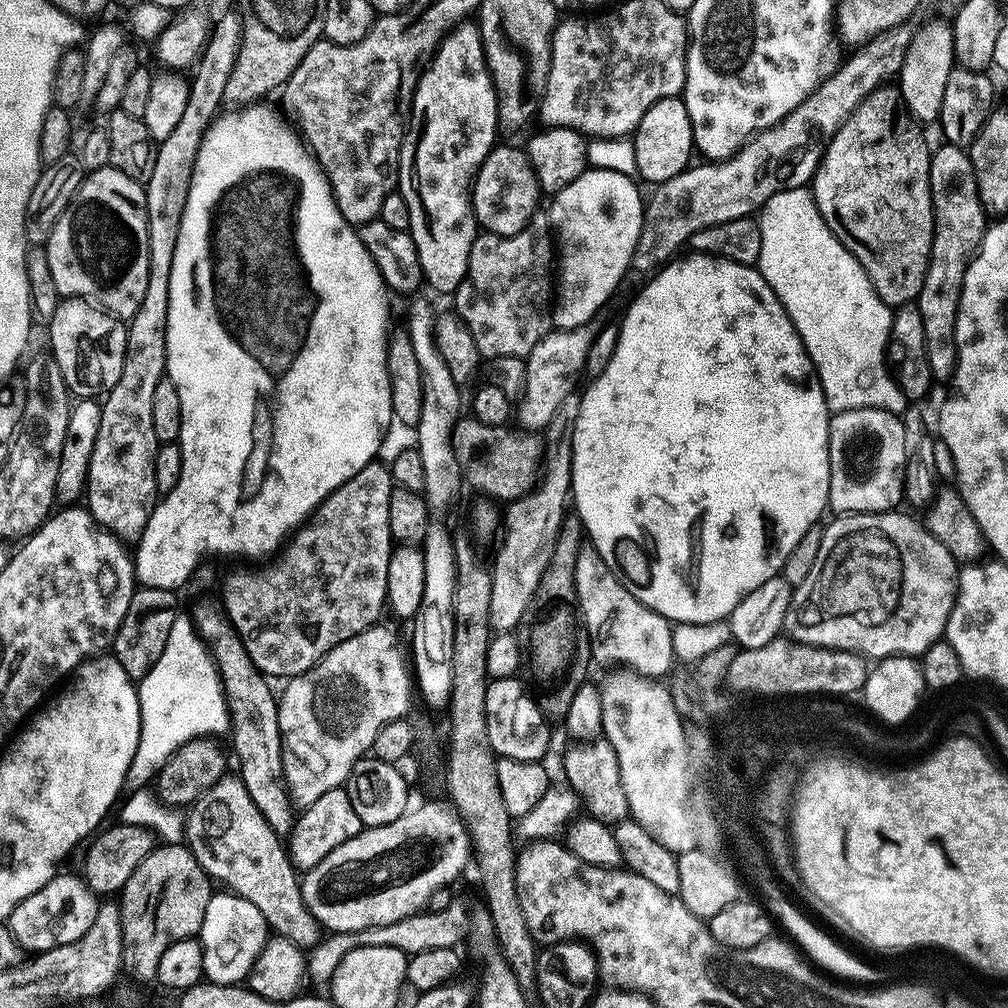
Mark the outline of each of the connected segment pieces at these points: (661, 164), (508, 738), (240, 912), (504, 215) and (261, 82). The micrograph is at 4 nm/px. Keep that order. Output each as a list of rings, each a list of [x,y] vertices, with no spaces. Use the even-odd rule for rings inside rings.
[[[680,96],[662,98],[642,114],[642,122],[638,122],[634,135],[631,137],[634,146],[634,162],[636,176],[641,181],[649,180],[655,186],[674,178],[689,167],[691,156],[694,156],[692,143],[692,123]]]
[[[516,678],[495,680],[488,684],[485,700],[488,745],[497,757],[506,760],[543,761],[548,752],[552,732],[544,721],[544,712],[528,697]]]
[[[227,890],[217,891],[210,898],[210,906],[206,906],[198,937],[204,976],[213,984],[239,985],[269,938],[269,926],[251,902]]]
[[[493,147],[479,167],[476,168],[470,183],[470,199],[472,213],[476,215],[477,225],[485,233],[494,236],[513,236],[528,225],[528,221],[537,213],[536,203],[542,199],[540,184],[536,181],[532,167],[529,166],[528,157],[523,151],[516,148]]]
[[[248,10],[248,28],[242,28],[238,58],[226,82],[224,104],[229,109],[240,110],[263,101],[260,99],[270,95],[275,88],[276,91],[283,89],[290,74],[294,74],[298,62],[321,39],[323,31],[324,24],[312,24],[312,28],[304,32],[304,36],[296,36],[296,40],[280,40],[280,36],[272,36],[272,32],[260,28],[260,24],[256,24],[256,16],[252,16],[252,11]]]

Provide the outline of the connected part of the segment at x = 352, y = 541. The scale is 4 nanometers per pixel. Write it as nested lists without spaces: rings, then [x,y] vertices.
[[[373,462],[362,466],[362,470],[358,470],[358,474],[354,474],[346,482],[342,482],[342,486],[338,486],[331,492],[325,500],[313,510],[311,516],[305,519],[304,523],[296,529],[291,540],[287,543],[284,557],[281,558],[280,564],[274,568],[268,569],[266,572],[256,575],[248,572],[236,574],[224,582],[224,608],[227,623],[231,625],[232,630],[240,636],[242,646],[245,647],[246,654],[252,659],[252,664],[264,676],[273,678],[273,676],[284,676],[283,678],[291,678],[301,676],[303,672],[309,672],[327,652],[334,650],[334,646],[338,646],[342,642],[346,642],[346,638],[354,638],[354,634],[362,634],[367,628],[373,627],[377,623],[376,620],[386,608],[388,599],[388,567],[390,566],[390,558],[392,557],[392,549],[394,541],[390,534],[390,494],[394,487],[392,482],[392,470],[387,463]]]

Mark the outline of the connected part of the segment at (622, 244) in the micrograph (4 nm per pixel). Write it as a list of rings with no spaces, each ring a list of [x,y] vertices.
[[[605,168],[585,170],[577,180],[570,182],[551,197],[554,229],[554,244],[558,249],[558,287],[554,292],[552,323],[557,329],[583,328],[590,325],[600,312],[600,307],[611,298],[620,284],[620,279],[632,268],[632,255],[638,246],[638,234],[644,221],[642,192],[636,189],[637,181]]]

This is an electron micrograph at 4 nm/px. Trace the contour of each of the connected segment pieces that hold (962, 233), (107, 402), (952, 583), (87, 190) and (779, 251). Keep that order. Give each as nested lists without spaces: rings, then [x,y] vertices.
[[[947,142],[941,143],[941,148],[931,153],[930,162],[930,190],[932,191],[932,213],[936,219],[934,234],[932,235],[932,249],[928,259],[926,278],[922,282],[922,290],[918,297],[922,327],[926,330],[926,358],[930,362],[933,381],[951,381],[952,371],[956,368],[956,315],[960,305],[960,295],[964,285],[964,275],[968,269],[968,262],[972,259],[980,239],[984,237],[986,227],[986,213],[980,205],[976,179],[972,163],[967,151],[963,147]]]
[[[114,382],[112,389],[103,397],[100,410],[102,422],[98,426],[94,454],[90,454],[86,485],[88,513],[92,515],[97,525],[115,532],[115,535],[126,542],[139,541],[152,509],[158,503],[158,493],[154,482],[154,462],[156,461],[158,441],[154,434],[154,425],[152,425],[150,414],[153,398],[154,392],[136,392],[136,388],[120,388],[120,383]]]
[[[900,510],[890,512],[854,512],[840,514],[835,517],[840,524],[840,534],[846,534],[850,530],[862,528],[866,522],[876,522],[876,528],[882,528],[888,532],[902,552],[902,566],[906,570],[906,582],[904,582],[904,600],[896,614],[896,622],[904,624],[906,640],[898,642],[898,656],[911,656],[919,658],[924,651],[935,644],[945,635],[948,626],[948,615],[952,613],[952,603],[956,600],[956,585],[958,583],[958,564],[952,559],[950,550],[938,542],[932,533],[924,527],[903,516]]]
[[[111,166],[87,173],[81,179],[79,190],[72,195],[72,201],[66,206],[62,218],[58,218],[46,245],[50,278],[54,278],[54,286],[61,297],[91,302],[109,316],[125,322],[131,321],[138,306],[142,306],[150,269],[154,264],[148,257],[153,245],[148,239],[148,211],[144,190],[145,185],[141,181]]]
[[[807,187],[788,188],[784,192],[771,196],[759,209],[759,212],[758,219],[762,230],[762,254],[760,255],[758,271],[763,274],[765,282],[774,290],[774,294],[782,302],[786,314],[792,320],[792,325],[796,327],[796,332],[800,335],[800,341],[804,343],[804,349],[807,350],[812,365],[816,367],[816,373],[824,391],[824,401],[829,413],[835,414],[846,410],[858,410],[859,408],[877,408],[878,410],[886,410],[897,414],[903,413],[903,408],[909,407],[910,402],[902,394],[900,387],[896,385],[893,373],[886,363],[888,335],[892,329],[893,309],[882,302],[882,298],[874,290],[866,270],[862,270],[862,266],[853,258],[850,250],[846,250],[846,246],[842,246],[842,242],[838,242],[838,238],[832,233],[830,226],[826,226],[826,222],[820,217],[816,199],[812,196],[811,191]]]

